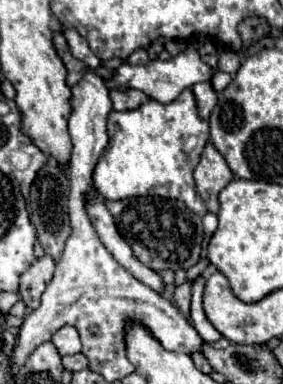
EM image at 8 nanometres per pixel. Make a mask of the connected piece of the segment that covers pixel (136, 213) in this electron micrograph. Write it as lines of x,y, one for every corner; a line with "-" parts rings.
132,197
120,201
106,201
108,211
116,219
120,235
128,241
134,257
152,271
190,269
200,259
202,219
178,199
162,197

